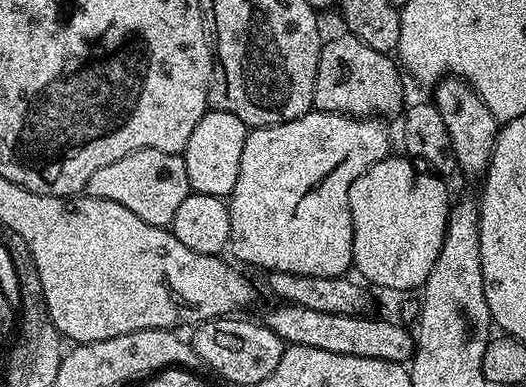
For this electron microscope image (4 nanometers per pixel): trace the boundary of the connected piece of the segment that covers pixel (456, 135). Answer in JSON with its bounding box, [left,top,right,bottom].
[435,77,499,176]

